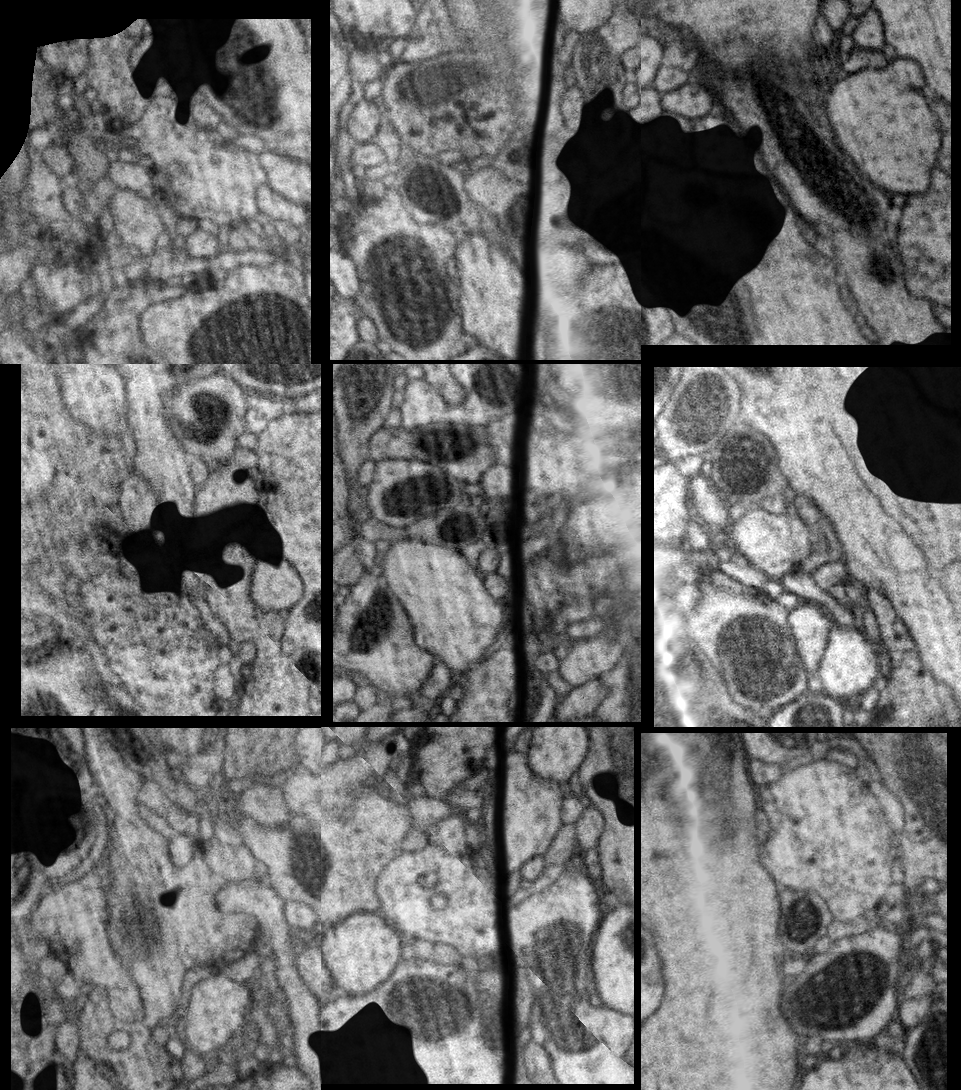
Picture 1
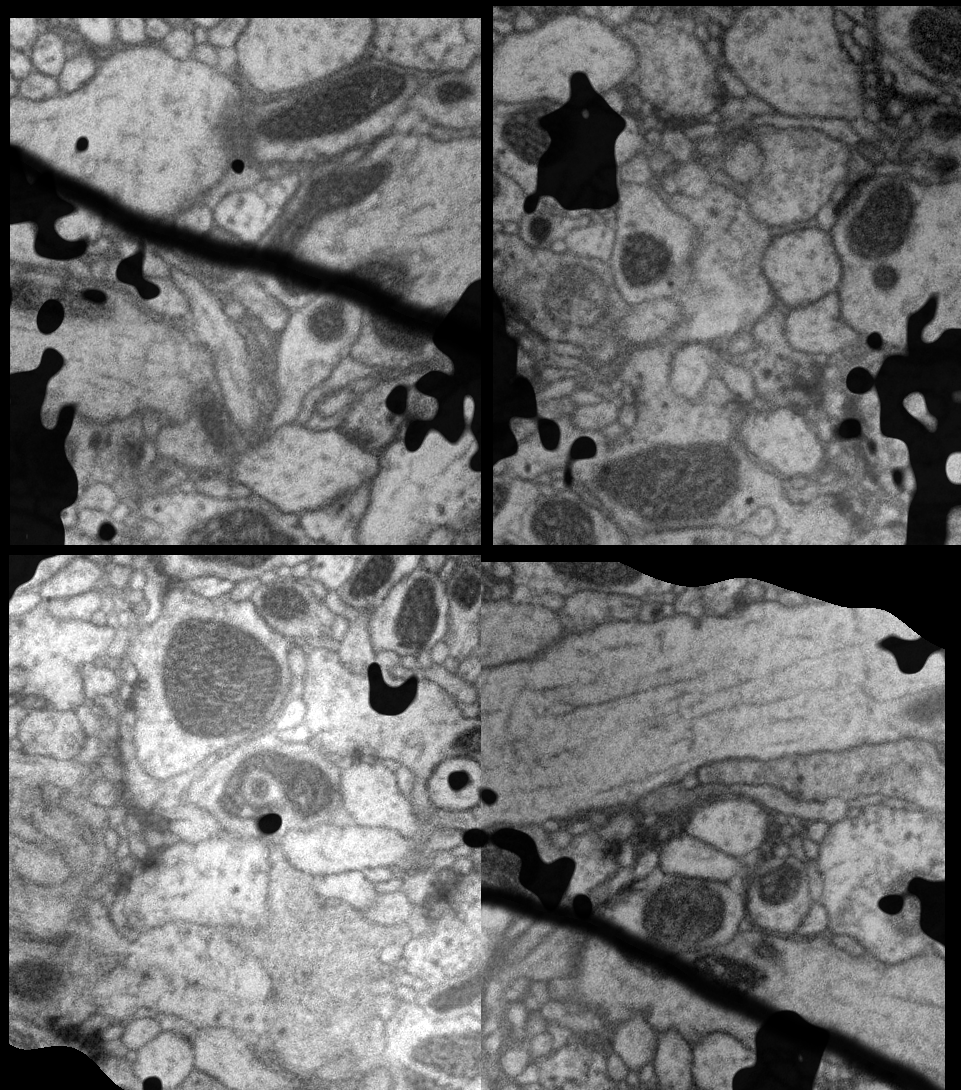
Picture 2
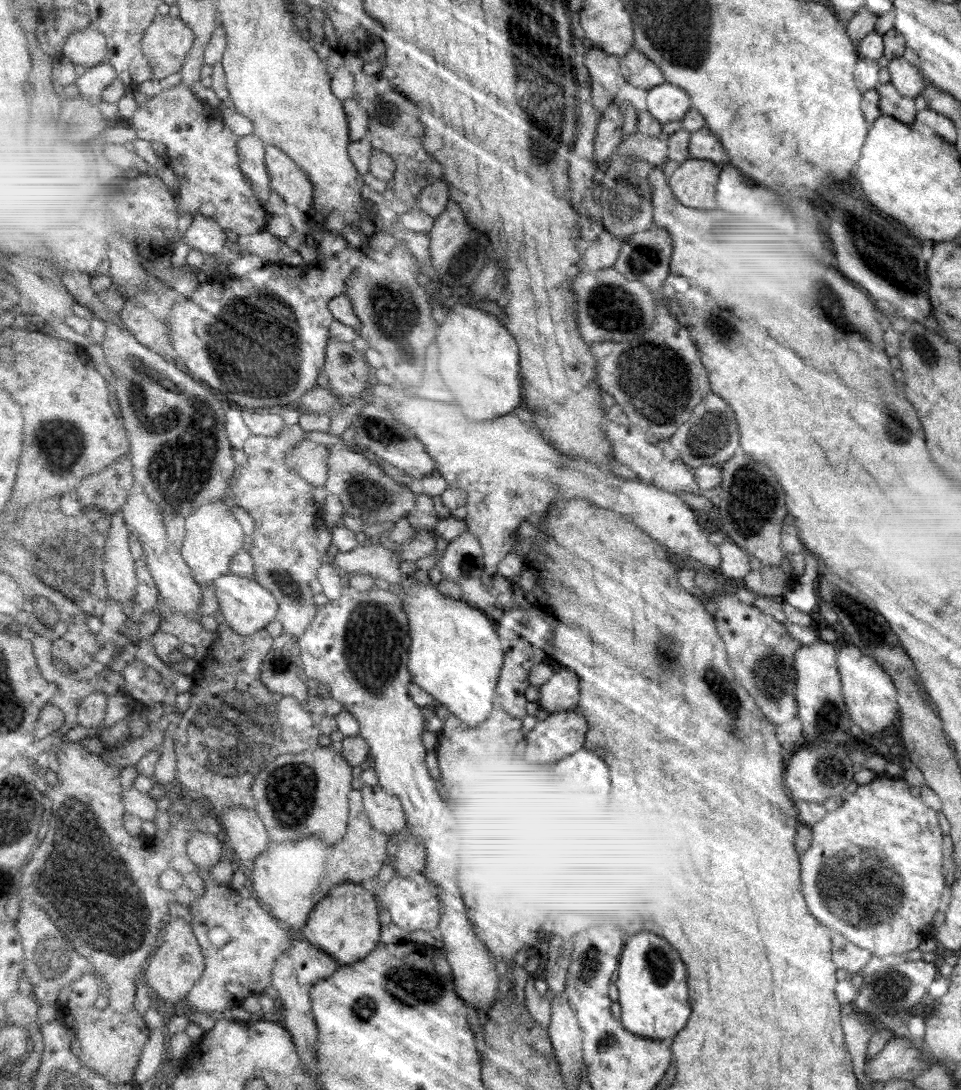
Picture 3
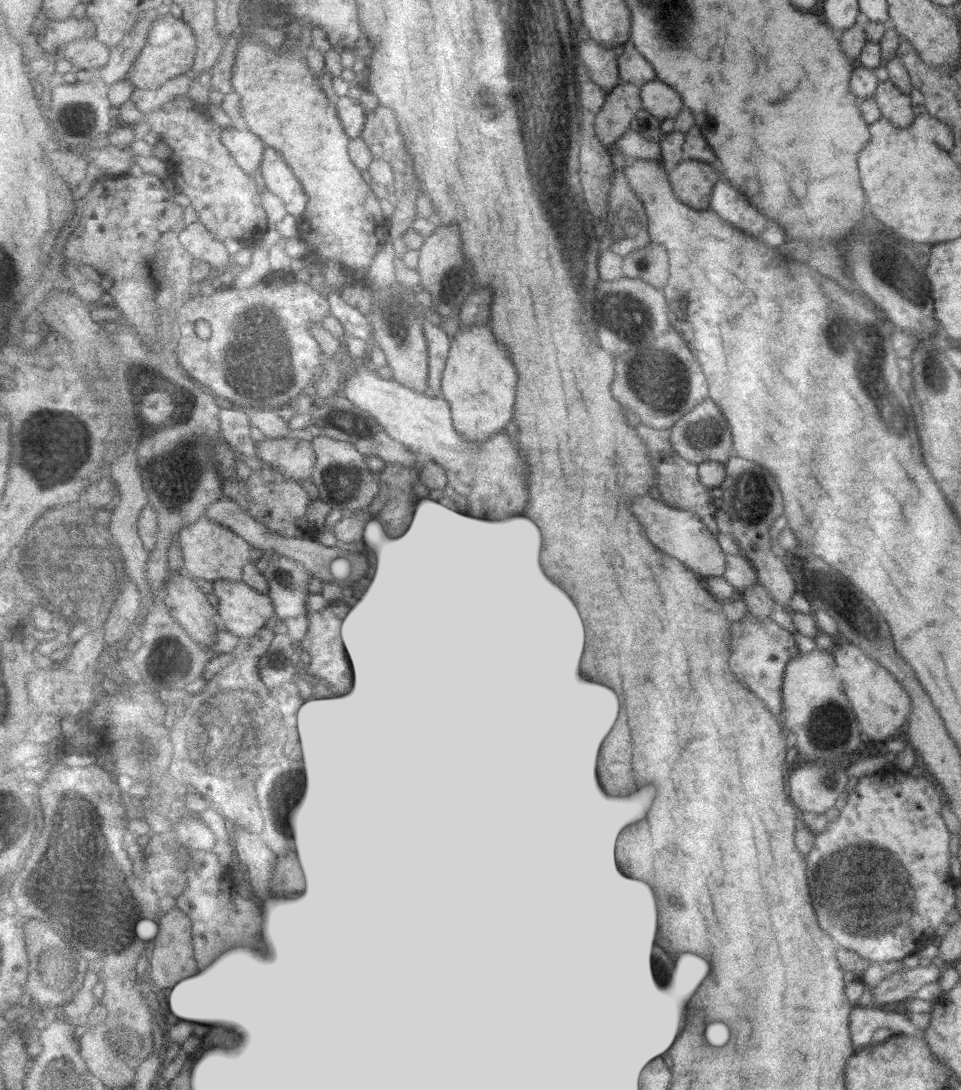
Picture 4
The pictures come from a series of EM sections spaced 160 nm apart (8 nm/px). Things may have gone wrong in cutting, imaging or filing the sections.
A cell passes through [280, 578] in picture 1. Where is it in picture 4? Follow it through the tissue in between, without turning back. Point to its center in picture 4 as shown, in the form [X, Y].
[245, 611]

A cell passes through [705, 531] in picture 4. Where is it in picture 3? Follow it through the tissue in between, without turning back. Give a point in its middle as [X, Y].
[509, 470]

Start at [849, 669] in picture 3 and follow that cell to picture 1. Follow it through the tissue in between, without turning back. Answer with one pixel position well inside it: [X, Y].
[849, 669]

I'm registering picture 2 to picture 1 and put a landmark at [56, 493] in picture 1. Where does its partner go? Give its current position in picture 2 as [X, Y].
[256, 963]

